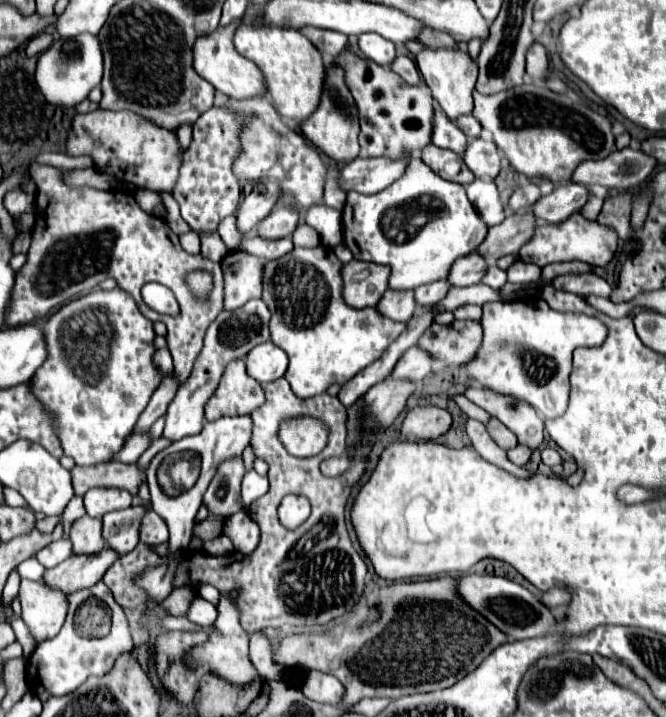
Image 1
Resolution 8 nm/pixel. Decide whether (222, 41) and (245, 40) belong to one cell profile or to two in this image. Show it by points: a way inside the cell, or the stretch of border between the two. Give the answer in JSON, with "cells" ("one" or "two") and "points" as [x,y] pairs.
{"cells":"two","points":[[243,18],[242,25],[239,26],[234,35],[235,48],[240,55],[247,57],[247,60],[253,61],[256,64],[262,76]]}

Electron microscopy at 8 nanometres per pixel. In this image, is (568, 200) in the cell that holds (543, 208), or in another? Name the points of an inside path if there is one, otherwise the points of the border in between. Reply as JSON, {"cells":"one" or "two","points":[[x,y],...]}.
{"cells":"one","points":[[554,202]]}

